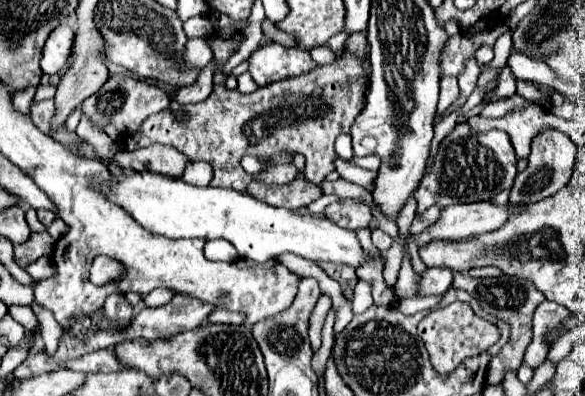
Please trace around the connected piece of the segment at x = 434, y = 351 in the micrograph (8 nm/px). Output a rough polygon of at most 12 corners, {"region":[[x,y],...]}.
{"region":[[467,303],[431,311],[419,335],[439,373],[499,339]]}

